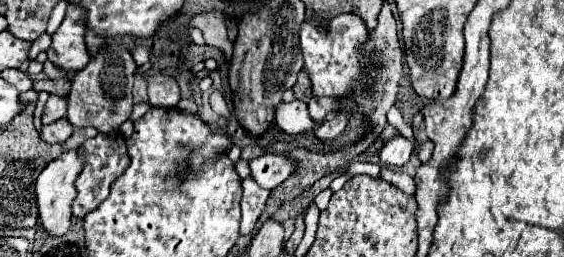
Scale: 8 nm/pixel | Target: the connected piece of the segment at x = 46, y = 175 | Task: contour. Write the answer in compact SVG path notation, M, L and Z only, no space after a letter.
M69 149L63 151L57 159L53 159L39 175L37 179L37 205L39 205L39 219L41 225L51 233L51 235L63 235L67 233L71 225L71 201L75 199L75 181L83 169L85 157L79 153L79 149Z

